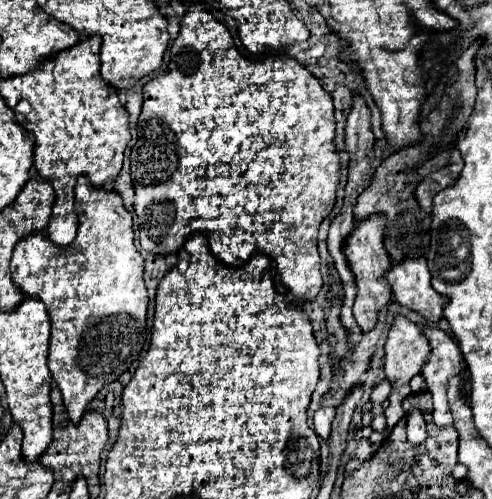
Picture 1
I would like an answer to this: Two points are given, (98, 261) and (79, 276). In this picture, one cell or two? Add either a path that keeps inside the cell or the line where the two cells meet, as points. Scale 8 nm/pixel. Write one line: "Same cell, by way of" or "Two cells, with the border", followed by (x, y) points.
Same cell, by way of (91, 273)

